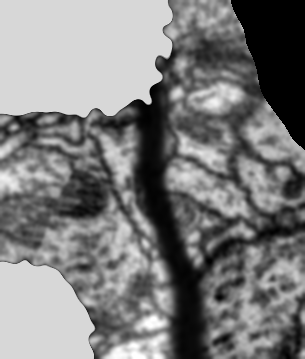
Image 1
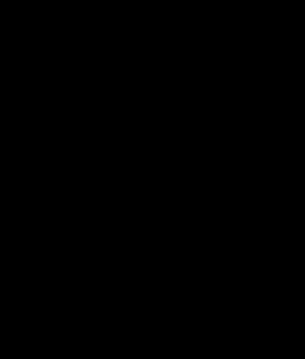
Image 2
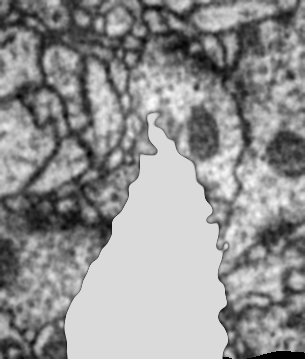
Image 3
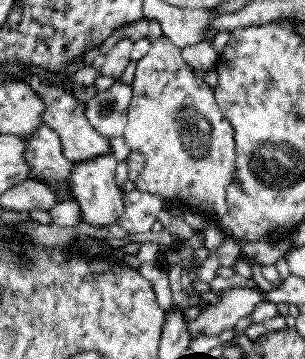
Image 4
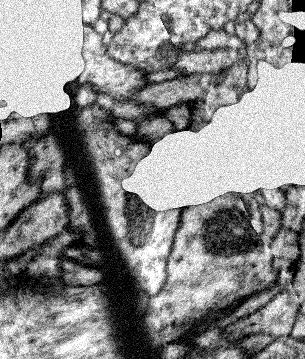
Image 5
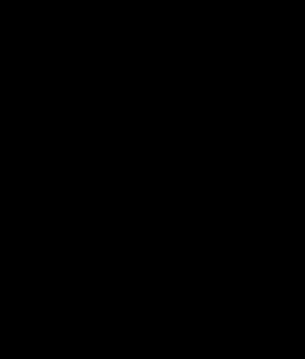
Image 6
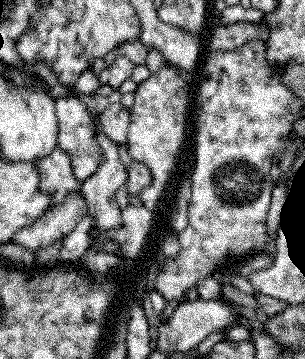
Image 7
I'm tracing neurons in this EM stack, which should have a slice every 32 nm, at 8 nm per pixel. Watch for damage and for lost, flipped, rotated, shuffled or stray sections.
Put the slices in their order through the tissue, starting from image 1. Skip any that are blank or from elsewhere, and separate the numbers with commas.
1, 4, 7, 5, 3

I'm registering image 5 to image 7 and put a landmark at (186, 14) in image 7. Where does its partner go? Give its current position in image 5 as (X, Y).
(138, 51)

